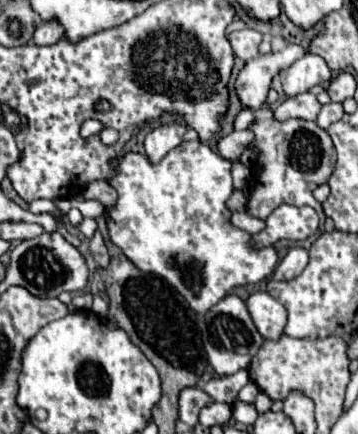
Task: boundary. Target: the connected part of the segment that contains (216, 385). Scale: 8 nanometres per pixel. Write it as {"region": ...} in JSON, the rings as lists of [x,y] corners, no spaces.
{"region":[[[241,369],[229,376],[223,378],[213,378],[203,386],[203,392],[211,394],[213,400],[217,402],[227,402],[231,404],[239,391],[249,382],[249,373],[247,369]]]}

